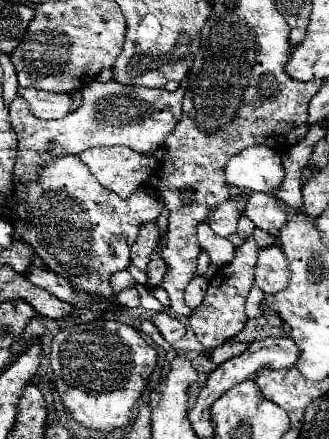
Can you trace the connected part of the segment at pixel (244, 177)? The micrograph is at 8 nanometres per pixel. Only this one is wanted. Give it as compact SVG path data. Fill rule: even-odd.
M249 145L235 153L225 165L227 185L241 191L249 189L273 195L283 177L281 155L267 145Z

